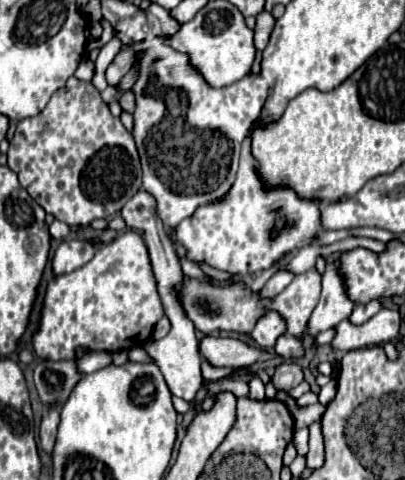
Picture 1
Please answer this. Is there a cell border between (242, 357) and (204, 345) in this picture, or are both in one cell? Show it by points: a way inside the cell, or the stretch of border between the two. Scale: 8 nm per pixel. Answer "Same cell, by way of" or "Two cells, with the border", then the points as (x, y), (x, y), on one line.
Same cell, by way of (223, 360)

